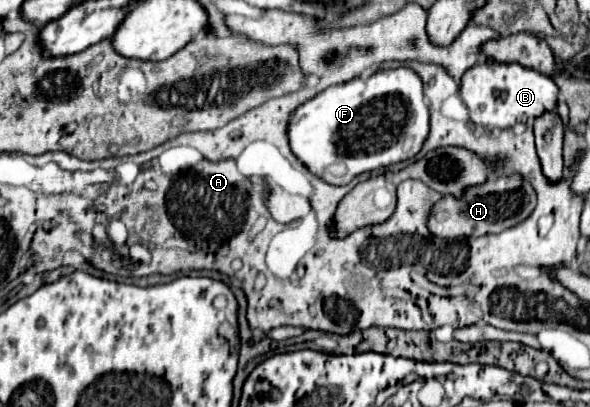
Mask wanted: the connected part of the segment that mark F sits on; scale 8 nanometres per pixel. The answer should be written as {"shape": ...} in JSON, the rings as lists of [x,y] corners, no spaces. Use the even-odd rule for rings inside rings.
{"shape":[[[395,68],[377,72],[369,78],[355,78],[345,84],[331,86],[321,94],[309,98],[289,118],[287,138],[291,152],[323,182],[327,184],[349,184],[355,176],[377,168],[413,158],[429,134],[429,110],[423,100],[423,84],[411,68]]]}

